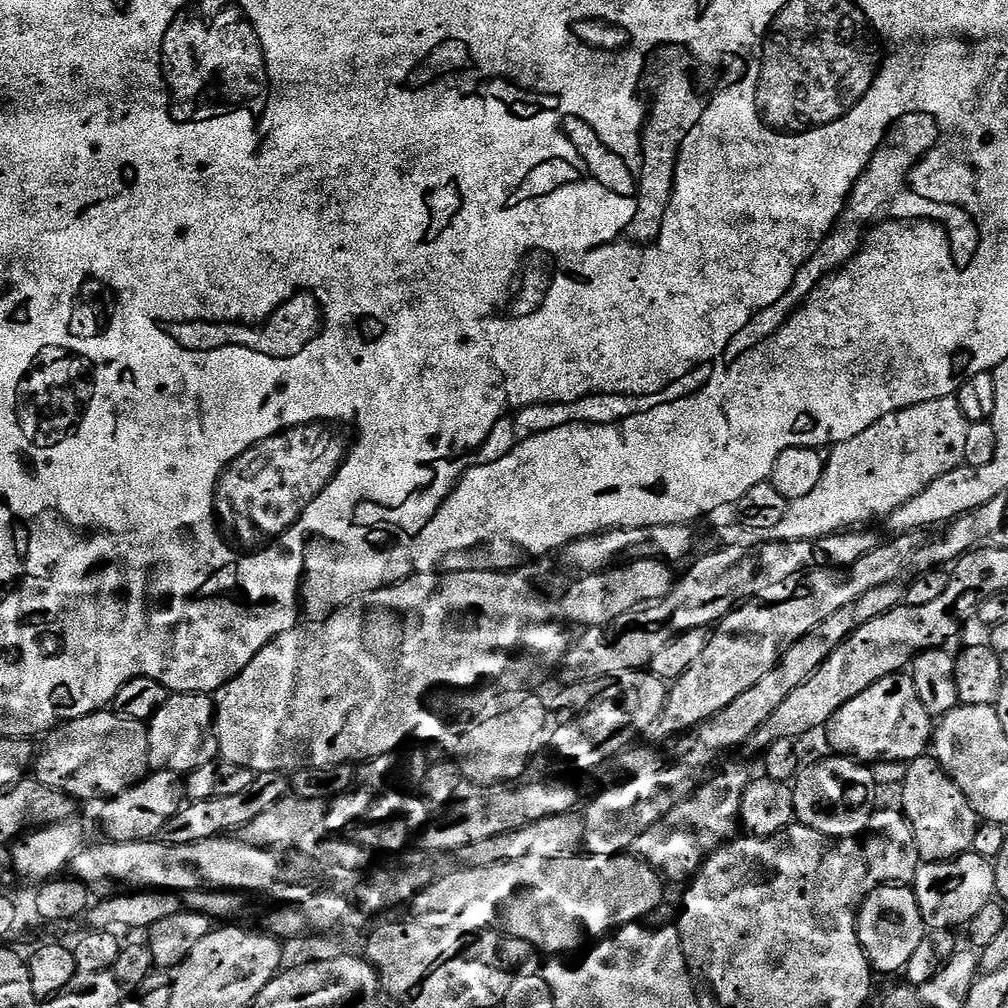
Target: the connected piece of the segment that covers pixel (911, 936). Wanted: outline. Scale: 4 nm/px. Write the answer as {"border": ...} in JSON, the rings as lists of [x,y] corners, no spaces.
{"border":[[[899,884],[873,887],[864,898],[864,905],[860,908],[860,916],[856,920],[856,929],[866,958],[877,973],[903,973],[926,931],[915,891]]]}

